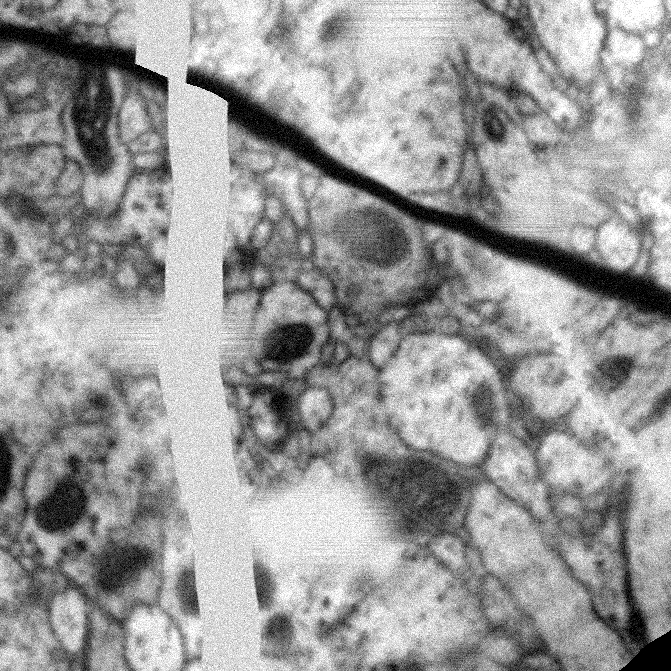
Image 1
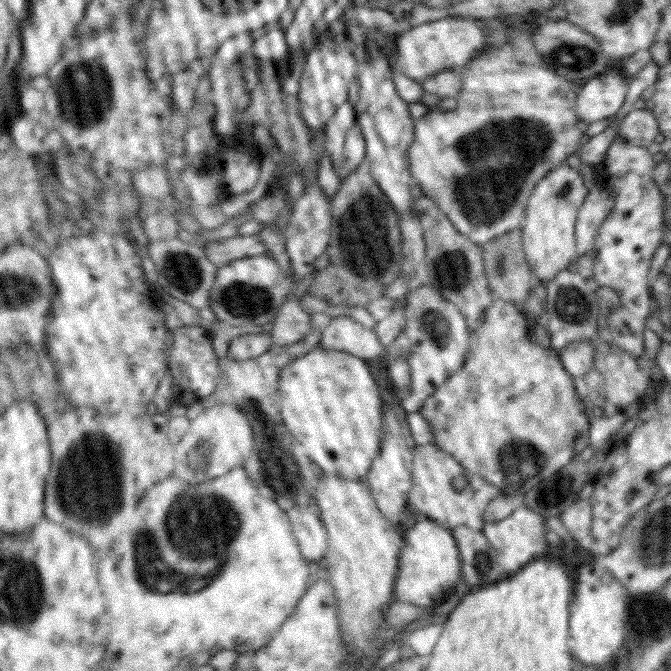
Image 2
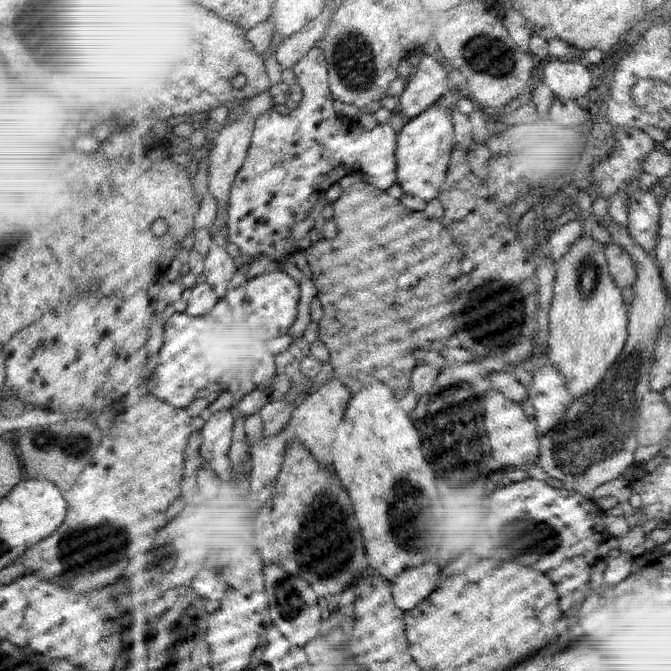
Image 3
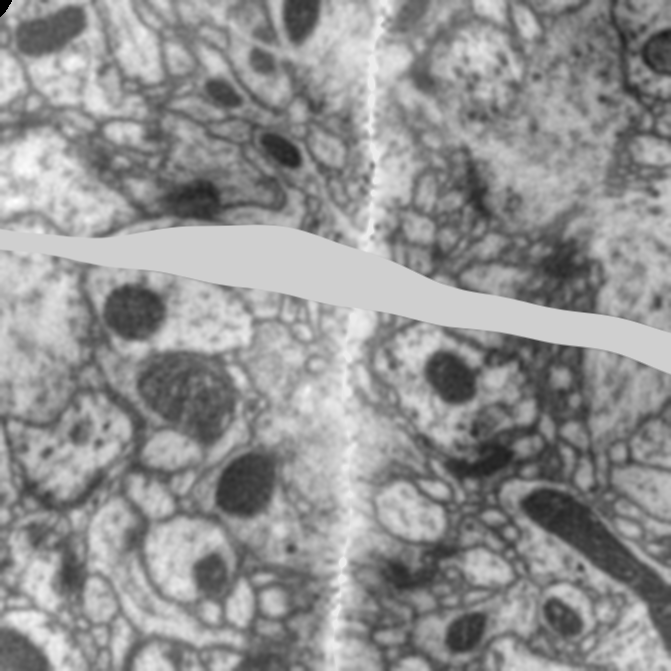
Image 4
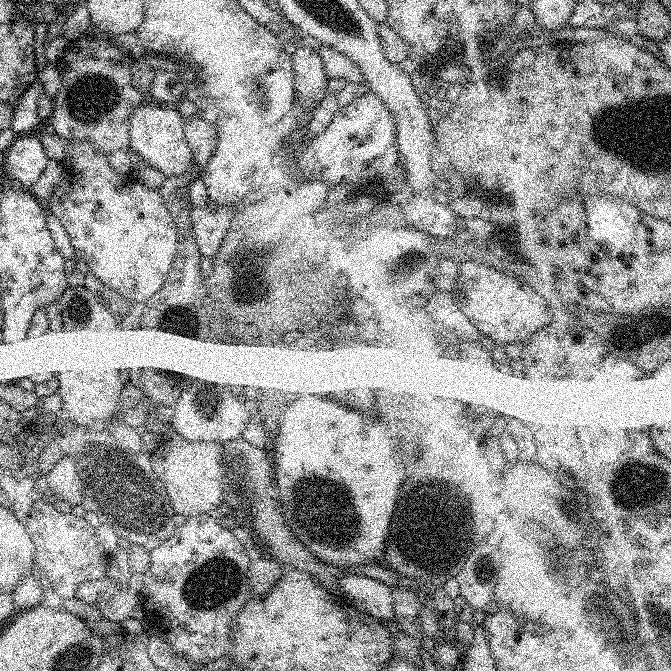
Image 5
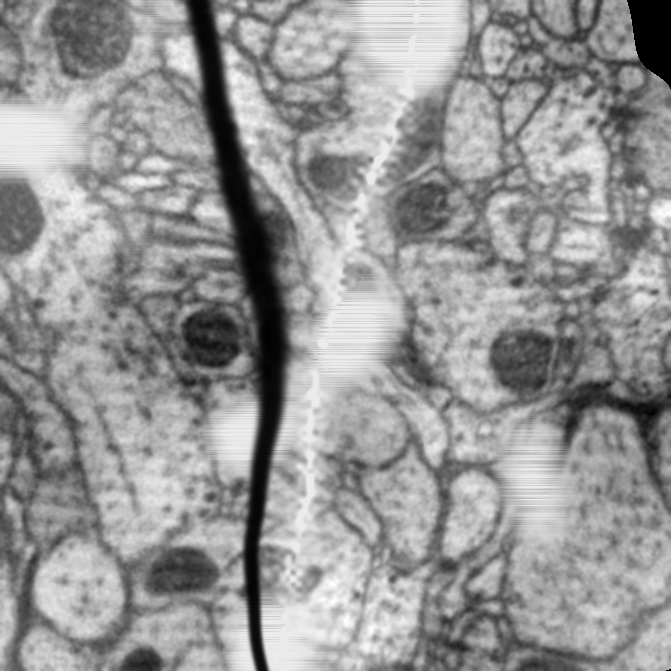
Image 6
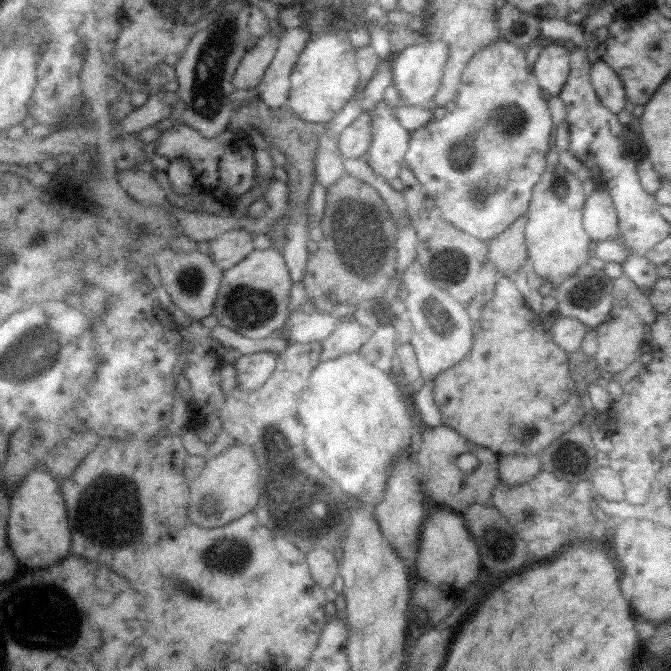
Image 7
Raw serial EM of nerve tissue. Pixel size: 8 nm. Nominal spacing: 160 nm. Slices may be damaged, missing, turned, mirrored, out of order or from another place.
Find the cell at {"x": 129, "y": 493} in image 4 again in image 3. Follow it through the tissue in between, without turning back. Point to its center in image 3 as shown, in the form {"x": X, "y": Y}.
{"x": 551, "y": 396}

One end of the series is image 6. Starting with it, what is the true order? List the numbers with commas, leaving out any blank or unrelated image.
6, 2, 7, 1, 5, 3, 4

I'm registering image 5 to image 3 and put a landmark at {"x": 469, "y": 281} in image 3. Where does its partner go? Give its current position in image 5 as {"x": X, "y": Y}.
{"x": 178, "y": 317}

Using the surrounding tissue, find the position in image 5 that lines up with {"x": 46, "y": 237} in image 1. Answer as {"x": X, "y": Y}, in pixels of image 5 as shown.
{"x": 454, "y": 63}

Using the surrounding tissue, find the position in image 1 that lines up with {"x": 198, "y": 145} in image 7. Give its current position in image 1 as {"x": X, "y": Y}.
{"x": 114, "y": 208}

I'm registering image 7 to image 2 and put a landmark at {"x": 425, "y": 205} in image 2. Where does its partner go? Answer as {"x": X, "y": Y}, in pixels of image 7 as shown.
{"x": 417, "y": 201}

